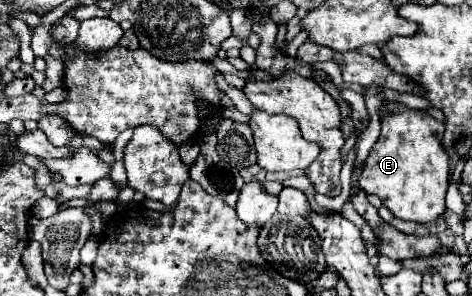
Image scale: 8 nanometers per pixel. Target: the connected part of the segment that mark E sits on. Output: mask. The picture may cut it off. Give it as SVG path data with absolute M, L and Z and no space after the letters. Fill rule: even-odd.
M400 102L382 104L380 138L370 150L358 184L368 194L376 194L384 206L400 220L428 224L444 214L444 196L450 178L450 160L442 146L444 124L422 110L412 110Z

